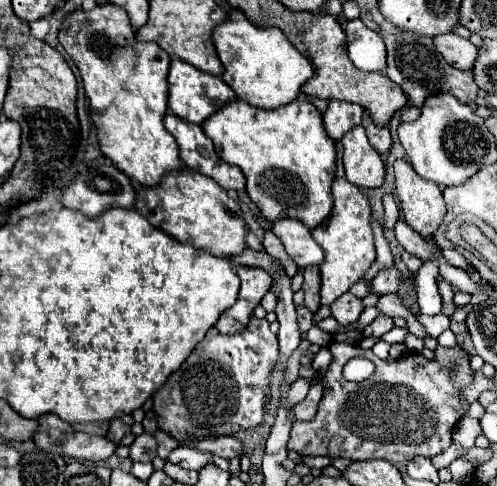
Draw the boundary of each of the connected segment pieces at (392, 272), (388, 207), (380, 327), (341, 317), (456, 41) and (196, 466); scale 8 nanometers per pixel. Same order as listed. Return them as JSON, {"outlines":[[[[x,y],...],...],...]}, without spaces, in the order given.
{"outlines":[[[[390,268],[390,270],[380,270],[376,274],[376,278],[372,280],[372,290],[376,294],[390,294],[390,292],[396,292],[398,290],[398,278],[400,278],[400,272],[396,268]]],[[[386,194],[384,198],[382,198],[382,202],[384,202],[384,227],[387,229],[393,229],[395,223],[399,220],[399,210],[394,198],[392,198],[392,194]]],[[[378,316],[378,318],[368,326],[368,336],[380,338],[382,334],[386,334],[386,332],[392,330],[392,328],[394,328],[392,318],[388,318],[388,316]]],[[[346,292],[338,300],[334,300],[334,304],[330,308],[332,308],[332,316],[338,320],[338,324],[354,324],[364,310],[362,300],[350,292]]],[[[450,32],[450,34],[436,36],[434,38],[434,46],[444,56],[444,60],[448,64],[452,64],[454,68],[460,68],[460,70],[472,70],[474,68],[474,62],[476,62],[476,56],[478,56],[478,48],[470,40],[460,38],[460,36]]],[[[178,446],[176,450],[170,452],[170,462],[186,470],[202,470],[210,460],[212,460],[210,452],[200,452],[190,446]]]]}

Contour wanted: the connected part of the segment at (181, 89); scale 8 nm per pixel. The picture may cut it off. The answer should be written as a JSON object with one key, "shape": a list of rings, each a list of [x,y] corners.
{"shape":[[[174,58],[170,64],[170,72],[168,72],[168,84],[170,84],[170,110],[184,118],[190,120],[194,124],[202,124],[206,118],[210,118],[212,114],[216,114],[222,106],[226,106],[228,102],[236,100],[236,92],[220,78],[220,76],[212,76],[206,74],[198,68],[194,68],[192,64]]]}

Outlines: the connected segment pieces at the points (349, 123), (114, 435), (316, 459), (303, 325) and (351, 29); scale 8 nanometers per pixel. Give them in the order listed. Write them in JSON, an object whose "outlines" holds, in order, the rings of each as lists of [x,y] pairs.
{"outlines":[[[[330,100],[324,112],[324,128],[332,140],[340,140],[350,128],[358,126],[362,120],[362,108],[352,102]]],[[[112,420],[110,422],[110,430],[108,430],[108,438],[114,442],[114,444],[120,444],[120,440],[130,432],[130,426],[126,426],[124,422],[120,420]]],[[[304,456],[302,462],[306,466],[310,466],[310,468],[318,468],[318,470],[322,470],[322,468],[326,468],[326,466],[332,464],[332,460],[326,458],[326,456]]],[[[300,306],[296,312],[298,312],[298,324],[300,324],[300,330],[302,330],[302,332],[308,332],[308,330],[312,328],[312,324],[314,324],[314,314],[312,314],[306,306]]],[[[360,18],[346,24],[348,56],[360,70],[378,70],[386,68],[386,46],[382,38],[364,26]]]]}

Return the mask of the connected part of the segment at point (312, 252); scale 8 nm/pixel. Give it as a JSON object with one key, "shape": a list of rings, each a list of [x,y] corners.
{"shape":[[[276,220],[272,232],[282,240],[288,256],[298,268],[320,266],[324,262],[324,250],[314,242],[310,230],[298,220]]]}

